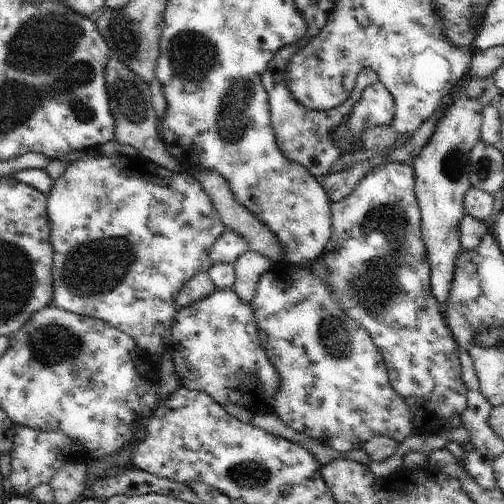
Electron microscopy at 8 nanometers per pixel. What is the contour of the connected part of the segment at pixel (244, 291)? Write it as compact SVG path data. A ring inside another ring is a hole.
M250 250L241 254L233 265L236 275L233 288L238 292L240 300L251 302L256 294L260 276L268 272L275 263L270 258Z

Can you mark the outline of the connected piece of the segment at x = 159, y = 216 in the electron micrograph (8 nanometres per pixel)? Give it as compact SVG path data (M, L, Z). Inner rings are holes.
M142 155L135 157L114 156L98 157L82 156L76 161L73 161L68 170L57 178L52 184L47 196L47 213L50 220L50 242L54 249L52 280L53 280L53 305L63 308L64 310L92 317L94 319L103 320L106 324L112 325L112 328L117 328L122 332L131 336L140 348L144 348L151 355L156 354L162 358L164 350L170 346L170 331L173 320L178 314L176 308L176 296L178 292L184 288L184 284L188 280L194 278L196 274L209 270L212 262L209 258L213 244L224 234L226 227L224 222L220 220L212 200L202 184L196 180L196 176L192 176L189 172L180 172L173 174L170 170L154 164L150 159L145 159Z

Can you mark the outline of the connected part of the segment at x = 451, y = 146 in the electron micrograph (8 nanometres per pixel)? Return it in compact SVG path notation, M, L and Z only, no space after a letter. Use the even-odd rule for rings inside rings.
M494 72L484 78L462 76L450 94L452 106L446 106L440 120L436 120L436 130L427 140L428 144L420 150L413 160L415 172L415 194L421 212L422 240L426 246L428 263L432 276L432 294L443 306L448 300L452 276L456 270L456 258L462 252L460 242L460 220L464 218L464 194L471 187L469 178L469 154L480 139L482 111L488 104L496 103L501 95L494 84Z

